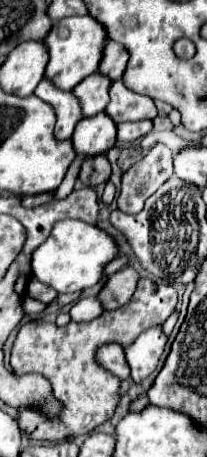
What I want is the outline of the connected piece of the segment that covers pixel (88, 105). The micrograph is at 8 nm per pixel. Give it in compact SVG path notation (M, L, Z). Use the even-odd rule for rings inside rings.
M95 72L73 88L73 94L81 104L83 116L95 116L105 110L109 102L109 86L111 86L111 80Z

